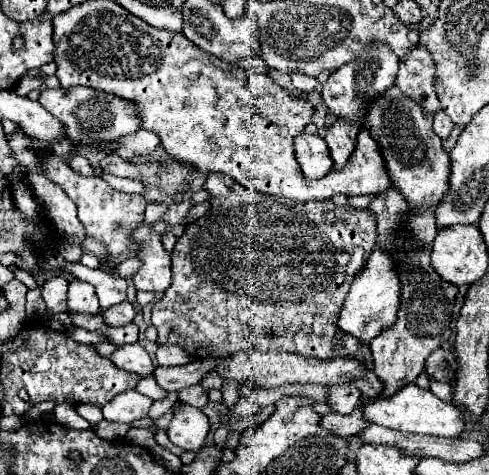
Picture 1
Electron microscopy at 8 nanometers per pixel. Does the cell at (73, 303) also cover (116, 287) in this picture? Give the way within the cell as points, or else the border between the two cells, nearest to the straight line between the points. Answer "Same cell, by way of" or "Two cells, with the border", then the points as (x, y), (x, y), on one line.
Two cells, with the border (75, 277), (94, 286), (102, 312)

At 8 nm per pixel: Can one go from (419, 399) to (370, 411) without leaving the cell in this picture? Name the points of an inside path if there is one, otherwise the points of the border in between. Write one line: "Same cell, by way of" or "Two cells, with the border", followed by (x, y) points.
Same cell, by way of (401, 417), (382, 417)

